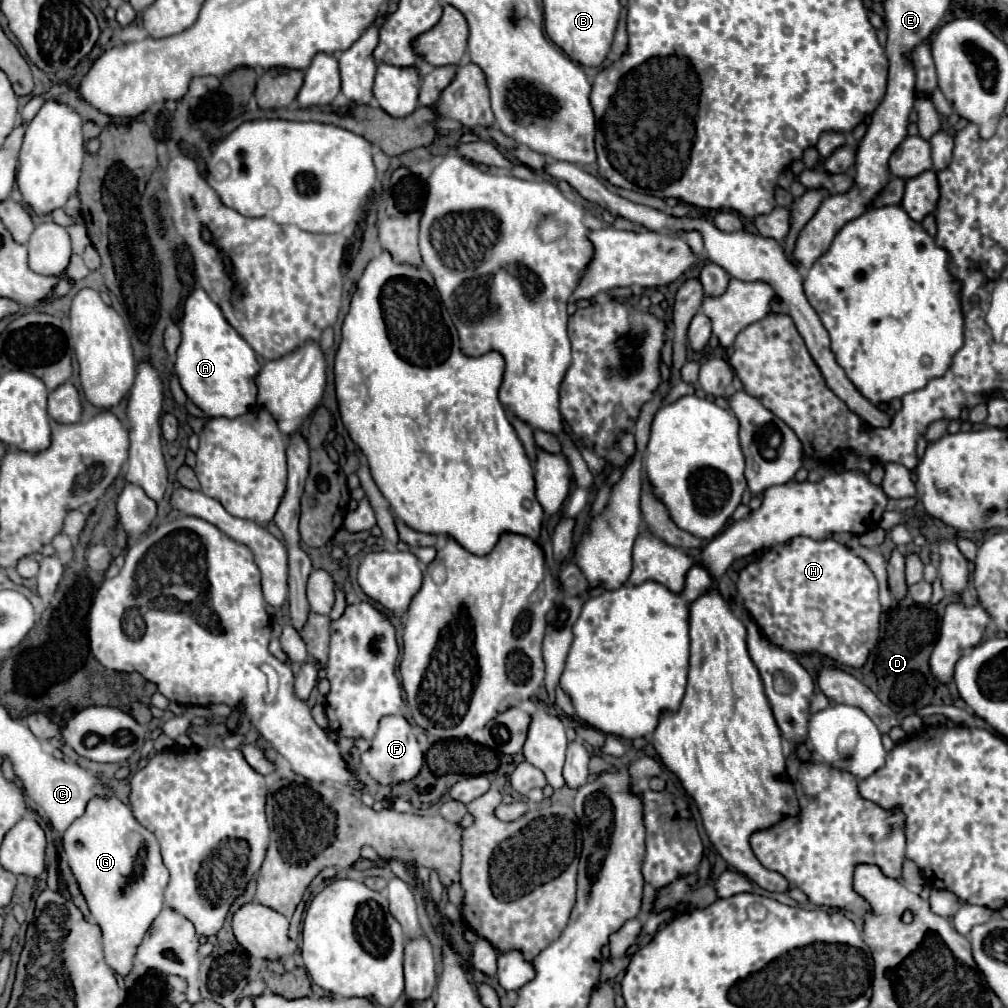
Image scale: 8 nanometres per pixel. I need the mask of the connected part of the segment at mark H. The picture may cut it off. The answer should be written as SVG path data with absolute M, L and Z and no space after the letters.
M795 537L789 545L779 545L771 551L765 551L763 557L751 561L739 573L737 597L741 599L743 607L751 611L755 623L767 635L767 639L789 653L815 651L843 665L861 667L867 661L869 651L876 647L877 639L882 637L881 620L884 611L879 603L877 579L863 559L853 555L835 539L815 541L811 537Z

